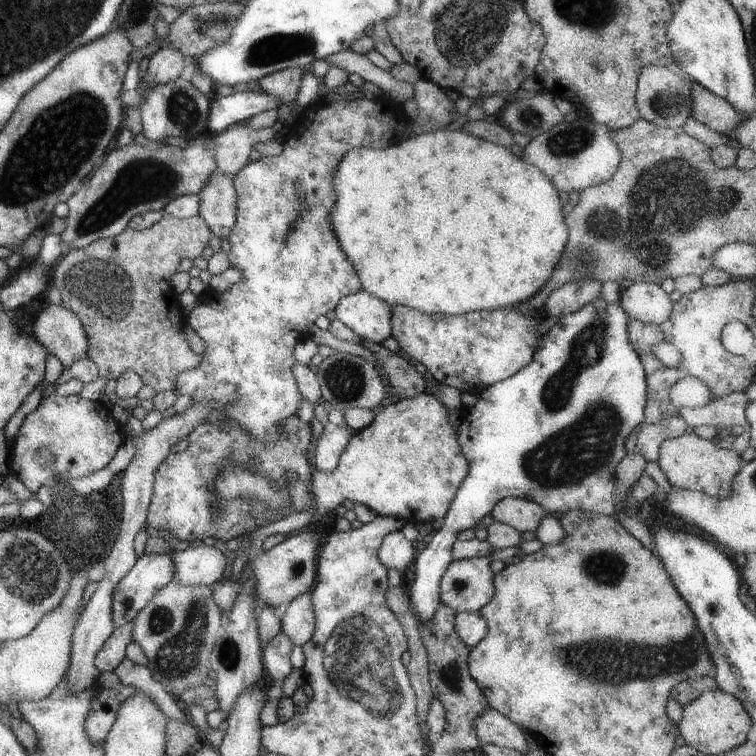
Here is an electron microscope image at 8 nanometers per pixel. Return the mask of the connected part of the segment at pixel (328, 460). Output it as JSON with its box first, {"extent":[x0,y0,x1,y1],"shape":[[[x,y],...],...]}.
{"extent":[313,421,353,472],"shape":[[[329,421],[323,424],[322,433],[313,450],[313,466],[317,471],[328,472],[337,466],[340,454],[345,450],[353,433],[347,426],[335,426]]]}

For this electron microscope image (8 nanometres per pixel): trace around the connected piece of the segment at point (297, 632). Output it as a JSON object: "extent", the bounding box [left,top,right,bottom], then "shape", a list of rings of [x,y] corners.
{"extent":[281,591,314,646],"shape":[[[311,591],[295,596],[281,617],[281,632],[289,638],[292,646],[301,646],[311,638],[314,629],[314,612]]]}

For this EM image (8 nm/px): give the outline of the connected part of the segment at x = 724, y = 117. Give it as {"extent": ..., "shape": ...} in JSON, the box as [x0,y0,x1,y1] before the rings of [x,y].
{"extent":[690,81,745,134],"shape":[[[692,81],[691,102],[690,116],[717,134],[729,134],[745,118],[723,98],[711,94],[709,90]]]}

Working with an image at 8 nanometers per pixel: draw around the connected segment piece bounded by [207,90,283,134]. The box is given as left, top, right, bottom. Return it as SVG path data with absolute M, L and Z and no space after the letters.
M235 91L227 96L219 96L209 103L207 131L210 134L220 133L232 124L245 124L255 114L277 110L281 104L283 102L279 102L277 96L271 96L264 91Z

